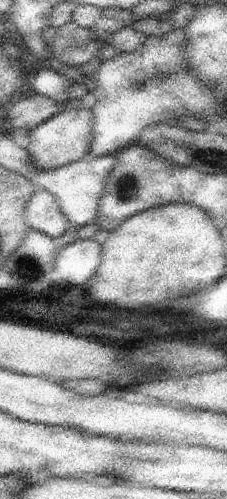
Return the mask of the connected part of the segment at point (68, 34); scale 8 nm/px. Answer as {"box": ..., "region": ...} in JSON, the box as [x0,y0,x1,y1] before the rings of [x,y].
{"box":[48,22,106,66],"region":[[[68,22],[58,28],[48,54],[66,66],[82,66],[84,62],[96,58],[102,46],[106,46],[106,42],[100,42],[94,30],[86,30],[76,22]]]}

